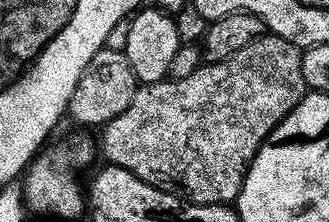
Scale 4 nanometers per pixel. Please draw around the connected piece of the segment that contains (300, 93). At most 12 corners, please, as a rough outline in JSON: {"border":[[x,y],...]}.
{"border":[[265,33],[141,86],[102,155],[190,203],[235,204],[305,93]]}

